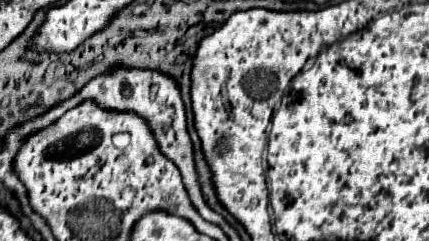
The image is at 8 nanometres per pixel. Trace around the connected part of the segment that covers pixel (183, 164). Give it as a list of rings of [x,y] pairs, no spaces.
[[[113,70],[113,74],[101,74],[101,78],[93,78],[93,82],[85,84],[85,88],[73,98],[71,108],[83,104],[85,100],[91,100],[95,104],[99,104],[99,108],[103,110],[115,110],[115,112],[133,112],[137,116],[141,116],[147,124],[149,130],[155,136],[155,142],[159,144],[161,152],[167,154],[169,160],[173,160],[173,164],[179,168],[181,178],[187,186],[191,204],[197,206],[199,204],[199,212],[207,212],[209,222],[211,220],[225,220],[219,214],[215,214],[203,200],[201,190],[199,190],[199,182],[197,182],[197,172],[195,172],[195,162],[193,162],[193,146],[191,146],[191,138],[187,134],[185,128],[185,106],[181,102],[181,94],[177,94],[177,84],[173,82],[173,78],[167,78],[167,74],[161,72],[151,72],[151,70]]]

